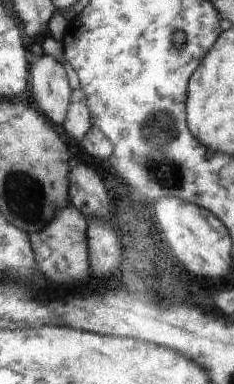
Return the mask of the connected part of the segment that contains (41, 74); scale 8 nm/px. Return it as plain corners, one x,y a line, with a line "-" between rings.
49,54
33,57
30,69
33,102
49,121
61,127
69,111
71,86
66,68

